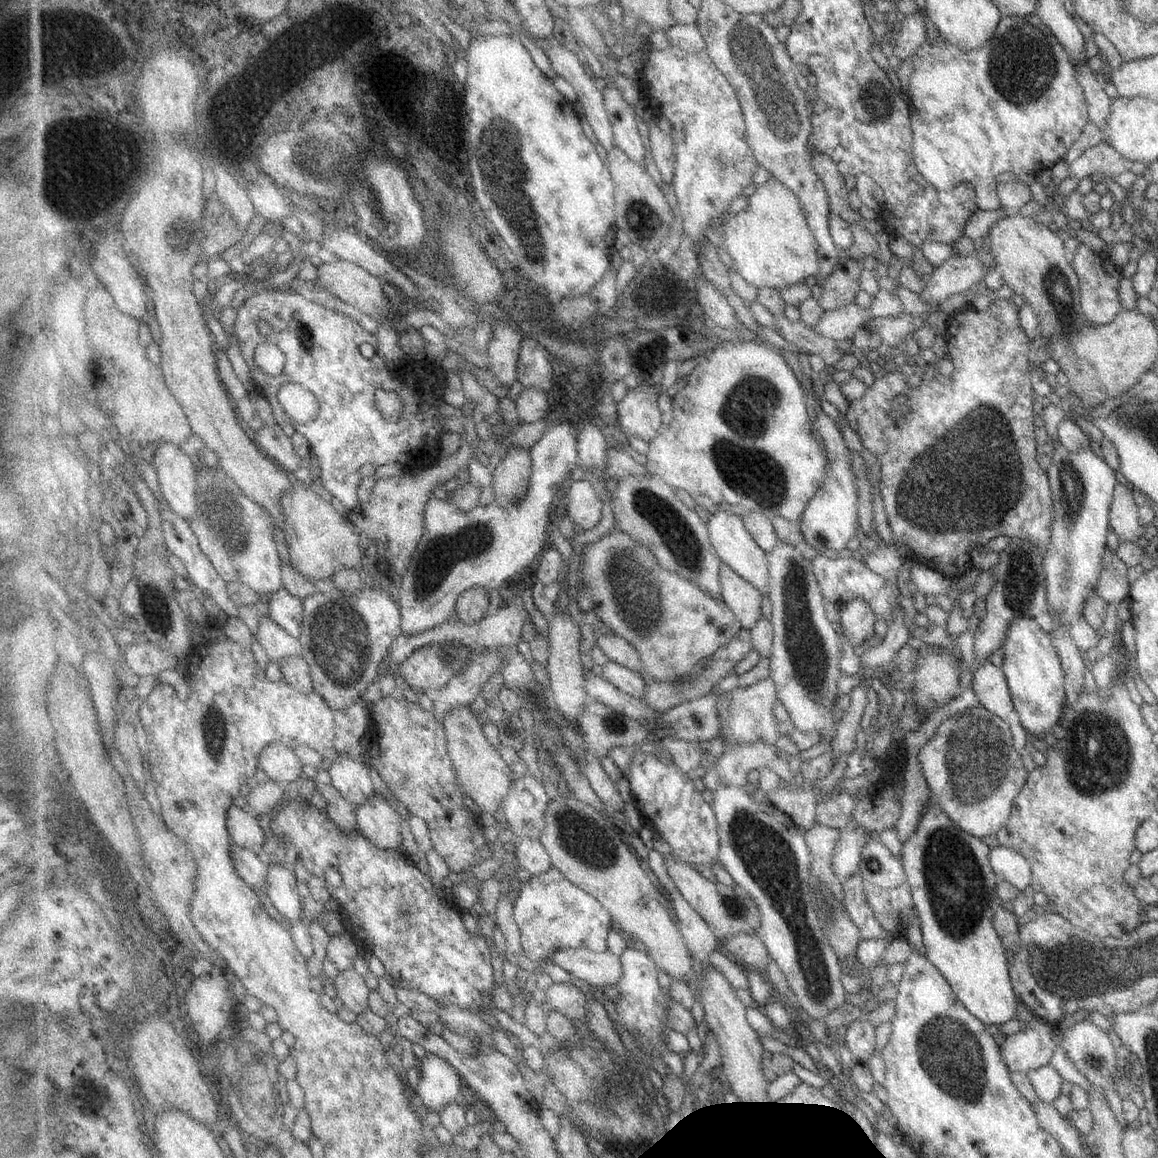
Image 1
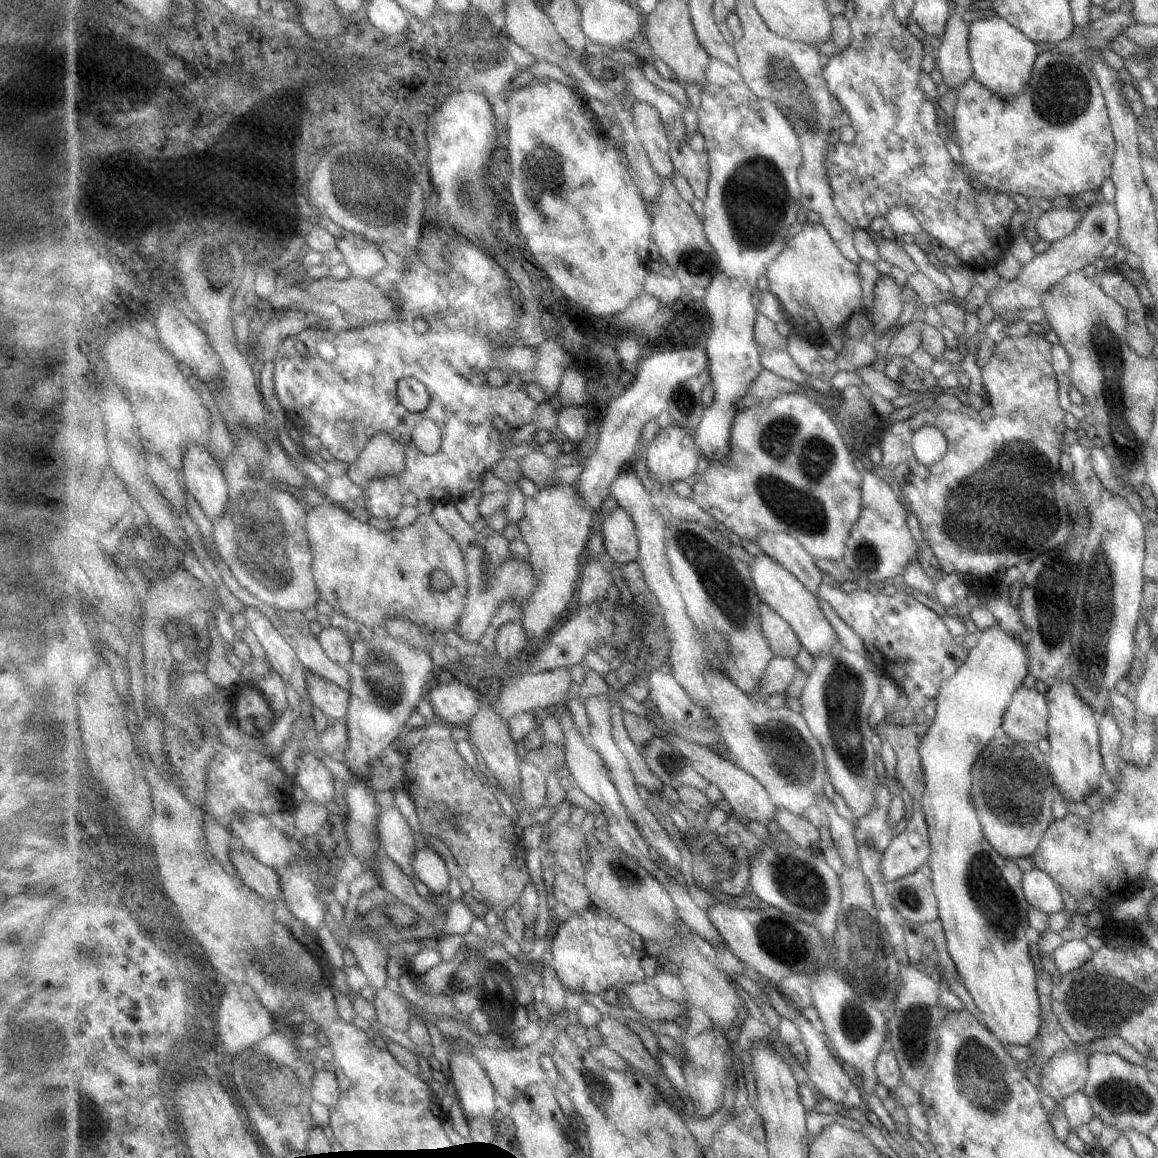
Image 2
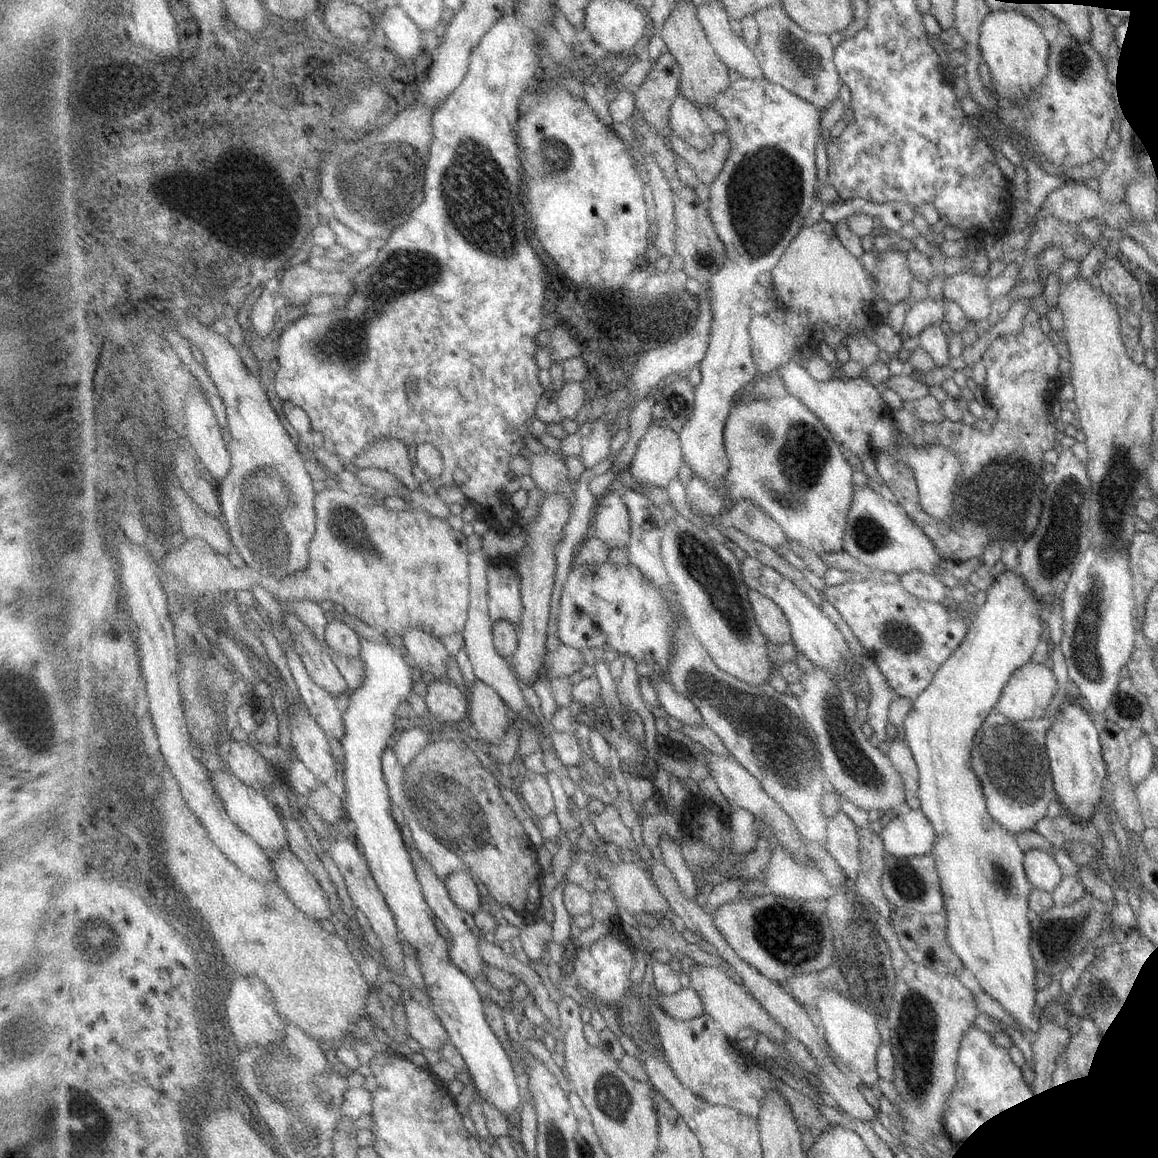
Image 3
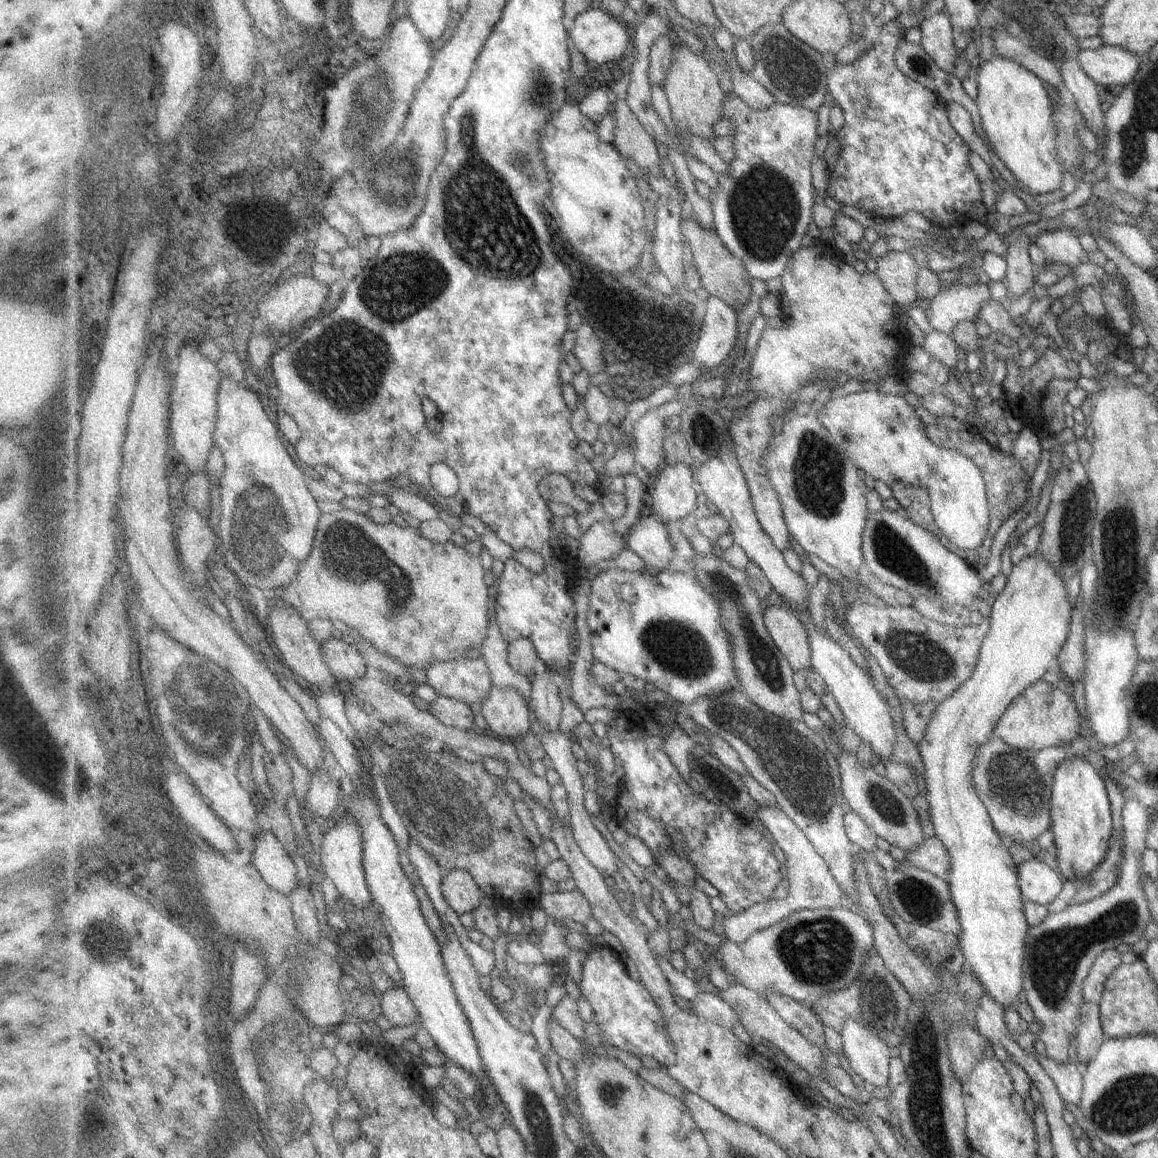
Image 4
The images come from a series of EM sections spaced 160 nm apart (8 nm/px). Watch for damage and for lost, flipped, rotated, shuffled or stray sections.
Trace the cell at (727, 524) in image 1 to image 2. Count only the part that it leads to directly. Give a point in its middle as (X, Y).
(775, 585)

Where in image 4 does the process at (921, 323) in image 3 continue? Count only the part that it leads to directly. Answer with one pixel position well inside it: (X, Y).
(957, 303)

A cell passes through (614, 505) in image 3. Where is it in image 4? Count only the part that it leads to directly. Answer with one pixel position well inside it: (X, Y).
(651, 539)

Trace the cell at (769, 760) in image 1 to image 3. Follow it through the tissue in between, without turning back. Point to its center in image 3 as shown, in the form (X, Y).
(843, 840)

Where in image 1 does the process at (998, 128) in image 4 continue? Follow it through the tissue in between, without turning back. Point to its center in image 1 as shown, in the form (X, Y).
(960, 14)

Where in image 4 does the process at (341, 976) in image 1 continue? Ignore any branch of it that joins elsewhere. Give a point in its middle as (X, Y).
(399, 1009)

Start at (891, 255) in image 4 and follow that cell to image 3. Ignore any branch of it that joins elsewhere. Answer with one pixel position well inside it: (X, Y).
(895, 278)

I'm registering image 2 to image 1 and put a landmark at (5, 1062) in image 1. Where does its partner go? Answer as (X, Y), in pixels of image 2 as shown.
(35, 1088)

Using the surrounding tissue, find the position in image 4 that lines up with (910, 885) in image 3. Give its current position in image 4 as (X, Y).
(915, 901)

